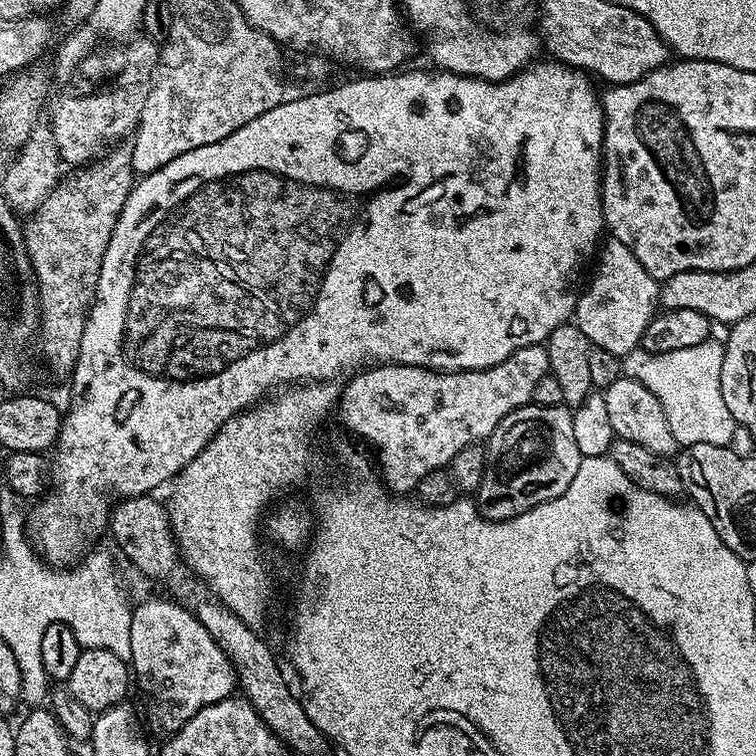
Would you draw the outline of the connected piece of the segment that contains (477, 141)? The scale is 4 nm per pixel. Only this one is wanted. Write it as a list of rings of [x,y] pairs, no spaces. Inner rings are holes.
[[[536,62],[527,68],[523,68],[522,71],[517,72],[515,76],[508,80],[497,81],[475,80],[473,76],[459,76],[453,72],[439,70],[431,70],[432,72],[404,72],[408,70],[400,70],[395,74],[368,74],[360,78],[364,80],[346,81],[341,88],[328,88],[325,92],[316,92],[313,96],[300,96],[297,100],[285,99],[283,104],[274,106],[274,110],[266,110],[266,114],[254,118],[254,122],[246,122],[246,126],[242,126],[234,134],[222,138],[222,142],[214,142],[210,146],[198,146],[198,150],[186,150],[186,154],[178,154],[178,158],[174,158],[174,162],[166,162],[166,166],[141,175],[133,183],[132,193],[126,198],[126,206],[122,206],[120,217],[114,226],[110,242],[106,246],[106,254],[102,258],[102,270],[98,278],[100,303],[88,309],[88,321],[82,334],[80,353],[76,359],[76,367],[70,373],[72,401],[68,404],[68,410],[66,408],[63,413],[60,436],[57,437],[54,451],[50,456],[51,487],[47,489],[43,499],[36,502],[41,502],[41,504],[34,505],[32,513],[27,513],[26,516],[26,531],[33,545],[47,563],[53,566],[68,566],[77,561],[85,551],[84,543],[88,540],[88,528],[92,532],[100,532],[103,528],[105,531],[109,527],[110,505],[113,503],[112,496],[116,496],[115,498],[147,496],[153,490],[156,490],[152,488],[160,488],[164,483],[167,485],[169,482],[175,481],[178,473],[207,446],[210,438],[214,438],[217,430],[230,418],[234,418],[237,412],[246,412],[249,408],[261,403],[267,397],[264,395],[267,394],[268,388],[276,388],[279,384],[296,386],[301,382],[332,382],[337,379],[336,375],[339,372],[344,372],[347,368],[352,368],[351,370],[359,369],[365,362],[405,364],[406,366],[418,366],[419,368],[433,368],[435,372],[482,370],[510,358],[510,354],[514,354],[519,348],[525,348],[531,344],[544,344],[548,336],[554,334],[554,330],[558,330],[558,326],[567,324],[573,319],[578,292],[577,289],[572,289],[572,279],[575,278],[576,271],[580,268],[580,259],[583,256],[590,255],[592,251],[592,255],[597,251],[598,245],[601,243],[600,231],[603,233],[606,228],[604,207],[600,201],[602,151],[604,148],[604,106],[598,92],[596,96],[596,88],[591,84],[593,81],[585,73],[569,68],[567,64],[557,62],[540,63]],[[236,168],[268,168],[268,172],[272,172],[272,184],[276,184],[276,188],[268,188],[268,176],[264,176],[264,180],[260,180],[260,172],[256,172],[256,252],[260,252],[260,236],[264,236],[264,252],[332,252],[332,276],[328,276],[328,284],[324,284],[324,296],[320,296],[320,304],[316,304],[316,312],[312,312],[312,316],[308,316],[308,320],[304,320],[304,324],[300,324],[300,328],[296,328],[296,332],[292,332],[292,336],[288,336],[288,340],[280,340],[280,344],[272,344],[272,348],[264,348],[264,352],[256,352],[256,356],[248,356],[248,360],[240,360],[240,364],[232,364],[232,368],[228,368],[228,372],[224,372],[224,376],[216,376],[216,380],[204,380],[204,384],[160,384],[160,380],[148,380],[148,376],[140,376],[140,372],[132,372],[132,368],[120,368],[120,324],[124,324],[124,300],[128,300],[128,284],[132,284],[132,256],[136,256],[136,248],[140,248],[140,240],[144,240],[144,236],[148,236],[148,228],[152,228],[152,224],[156,224],[156,220],[160,220],[160,216],[164,216],[164,212],[168,212],[168,204],[172,204],[172,200],[180,200],[180,196],[184,196],[184,192],[192,192],[192,188],[196,188],[196,184],[200,184],[200,180],[212,180],[212,176],[220,176],[220,172],[236,172]]]

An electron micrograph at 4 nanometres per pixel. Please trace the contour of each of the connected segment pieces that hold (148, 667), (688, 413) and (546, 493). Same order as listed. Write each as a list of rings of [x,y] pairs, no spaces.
[[[171,598],[144,600],[133,607],[130,654],[135,687],[137,684],[141,694],[148,696],[142,716],[152,736],[173,736],[198,710],[229,699],[238,688],[236,670],[228,655],[216,645],[195,614]]]
[[[709,338],[706,342],[698,342],[698,346],[686,346],[686,350],[670,350],[662,354],[650,354],[645,348],[638,347],[627,352],[621,359],[621,373],[632,380],[642,382],[658,402],[662,402],[662,410],[666,410],[666,422],[670,422],[677,445],[705,444],[706,446],[729,447],[733,443],[738,425],[736,419],[726,410],[726,401],[722,399],[722,358],[724,344]]]
[[[522,405],[518,410],[506,414],[502,422],[498,422],[486,441],[486,456],[481,484],[474,493],[476,510],[485,520],[509,520],[518,514],[526,514],[526,510],[534,506],[558,498],[567,490],[570,482],[574,482],[574,474],[578,474],[582,459],[574,439],[571,411],[564,406]]]

